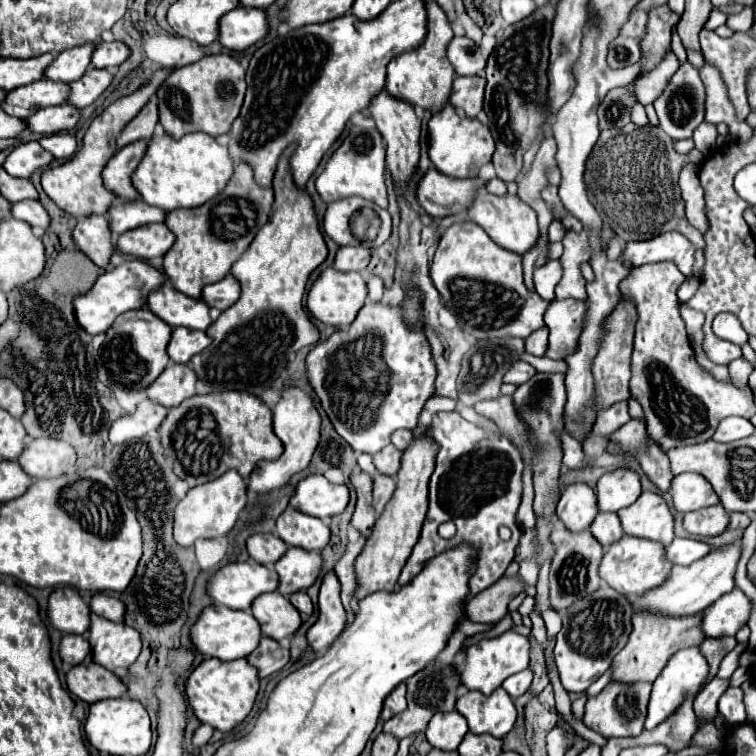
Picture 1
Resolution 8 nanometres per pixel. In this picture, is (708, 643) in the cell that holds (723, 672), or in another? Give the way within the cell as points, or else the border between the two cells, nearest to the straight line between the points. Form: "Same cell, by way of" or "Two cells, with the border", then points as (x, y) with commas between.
Two cells, with the border (716, 677), (723, 658), (738, 645)

